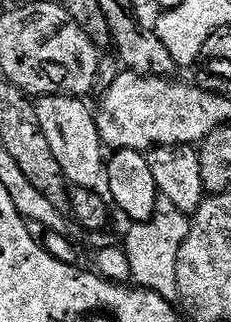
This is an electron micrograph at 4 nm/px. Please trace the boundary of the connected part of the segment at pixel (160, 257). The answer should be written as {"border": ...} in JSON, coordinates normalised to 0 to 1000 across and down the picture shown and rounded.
{"border":[[[706,640],[641,686],[571,693],[550,720],[541,773],[567,826],[567,860],[597,891],[684,907],[719,932],[779,929],[771,826],[784,764],[827,711],[818,671],[745,640]]]}

